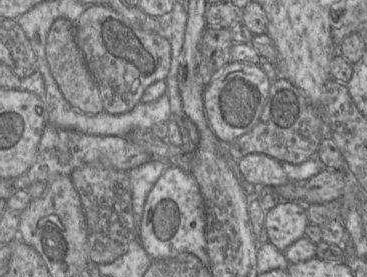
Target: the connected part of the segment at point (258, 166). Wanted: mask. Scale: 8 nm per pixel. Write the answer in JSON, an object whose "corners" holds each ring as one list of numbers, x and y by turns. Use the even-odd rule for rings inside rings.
{"corners":[[251,153,238,163,245,180,255,186,276,187,289,182,281,162,268,155]]}

